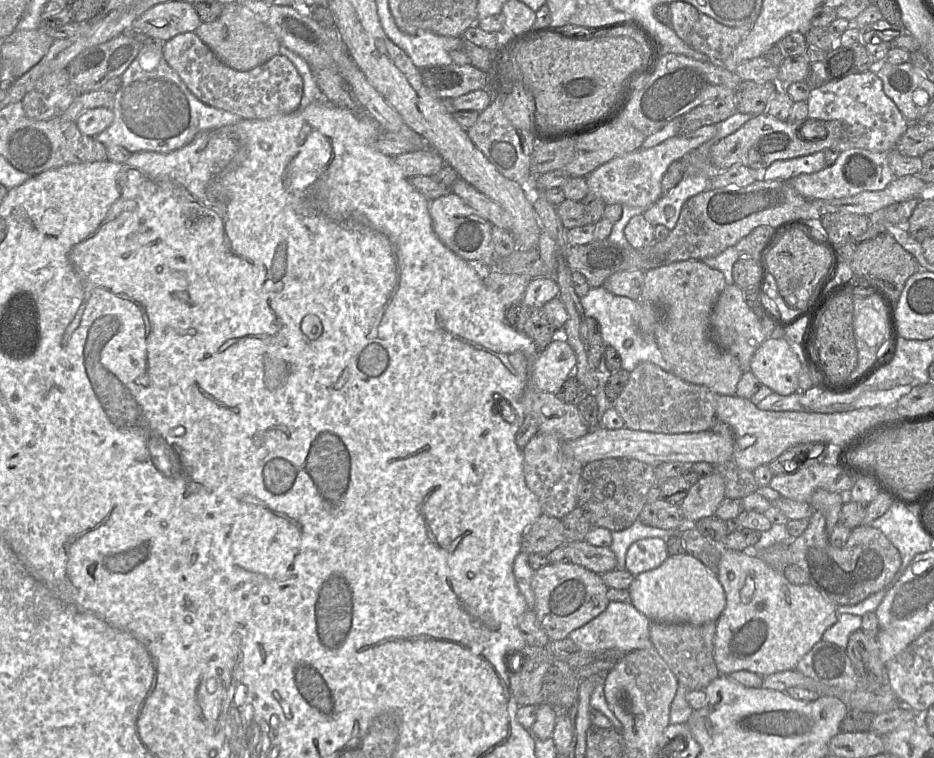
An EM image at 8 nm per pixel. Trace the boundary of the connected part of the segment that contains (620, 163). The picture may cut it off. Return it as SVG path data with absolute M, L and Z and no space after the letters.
M714 124L702 126L695 132L674 136L652 148L639 149L614 158L586 177L589 191L600 197L606 205L621 204L645 210L663 195L661 181L670 164L711 140L716 132Z

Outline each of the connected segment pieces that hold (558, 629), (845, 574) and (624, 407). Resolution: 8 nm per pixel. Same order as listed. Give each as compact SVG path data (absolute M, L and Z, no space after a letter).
M550 563L538 569L532 578L531 587L535 594L534 611L550 639L551 647L597 617L610 603L608 587L601 575L573 563Z
M813 511L804 533L788 541L792 563L801 567L812 584L835 605L856 605L869 596L885 591L903 569L898 549L877 528L860 525L851 530L842 547L834 547L828 539L826 519L819 511Z
M641 362L630 372L628 382L613 408L632 430L663 434L693 433L711 430L714 425L716 394L666 372L651 362Z

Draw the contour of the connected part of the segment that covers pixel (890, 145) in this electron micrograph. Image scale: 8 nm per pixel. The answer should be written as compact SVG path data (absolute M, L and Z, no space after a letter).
M873 70L851 74L839 80L829 80L822 86L810 90L807 107L809 119L838 120L843 123L844 147L847 148L888 153L894 150L910 124L896 104L885 94L882 80Z

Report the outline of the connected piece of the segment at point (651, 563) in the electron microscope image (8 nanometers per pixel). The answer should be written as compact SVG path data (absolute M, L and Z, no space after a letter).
M644 538L634 542L626 554L626 570L633 576L659 567L669 556L662 538Z

